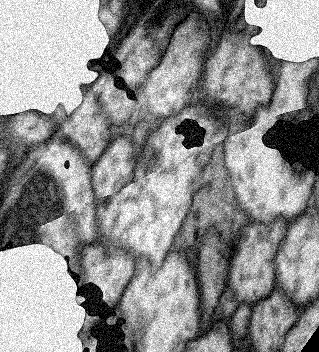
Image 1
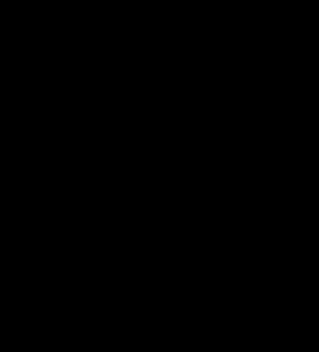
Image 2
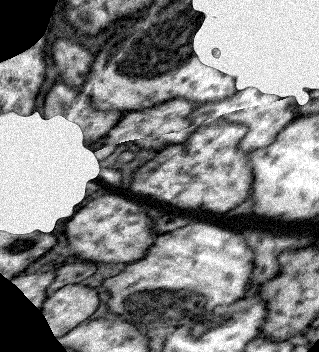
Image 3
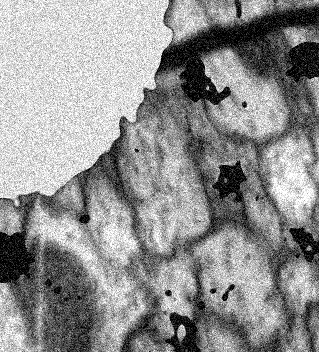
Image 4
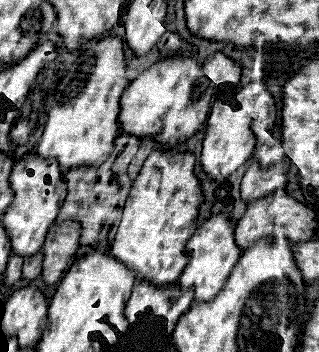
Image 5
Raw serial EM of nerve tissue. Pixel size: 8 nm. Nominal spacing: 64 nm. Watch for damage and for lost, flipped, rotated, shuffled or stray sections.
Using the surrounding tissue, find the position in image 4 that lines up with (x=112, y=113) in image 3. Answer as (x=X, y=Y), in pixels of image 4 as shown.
(x=73, y=202)

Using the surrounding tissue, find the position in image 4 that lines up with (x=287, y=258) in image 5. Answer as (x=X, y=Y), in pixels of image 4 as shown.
(x=33, y=226)

